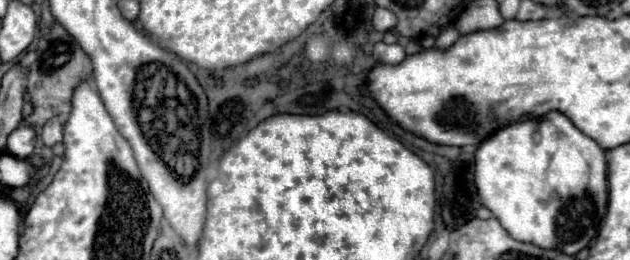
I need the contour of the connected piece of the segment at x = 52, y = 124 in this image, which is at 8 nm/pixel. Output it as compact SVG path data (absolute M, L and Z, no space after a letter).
M51 118L51 120L43 126L41 138L43 138L45 146L49 146L49 148L55 146L57 142L61 142L61 138L63 138L63 126L61 126L59 118Z

